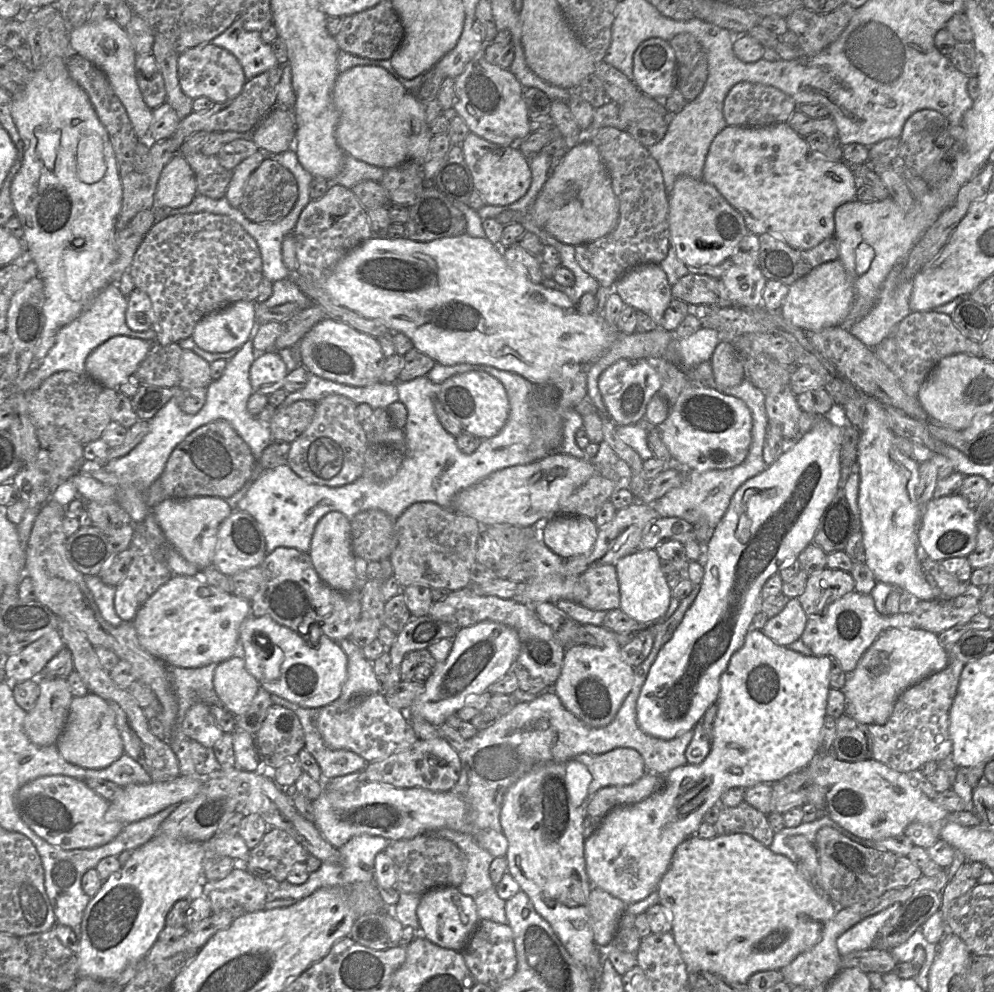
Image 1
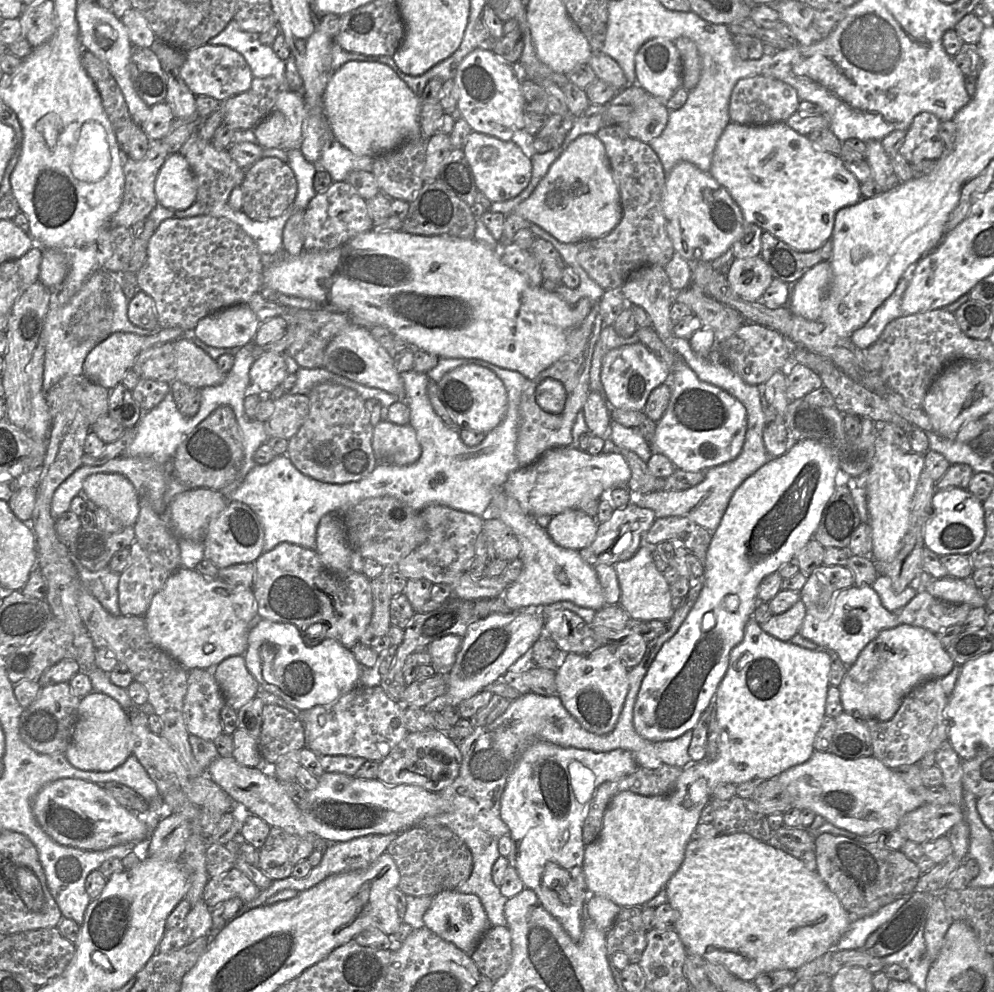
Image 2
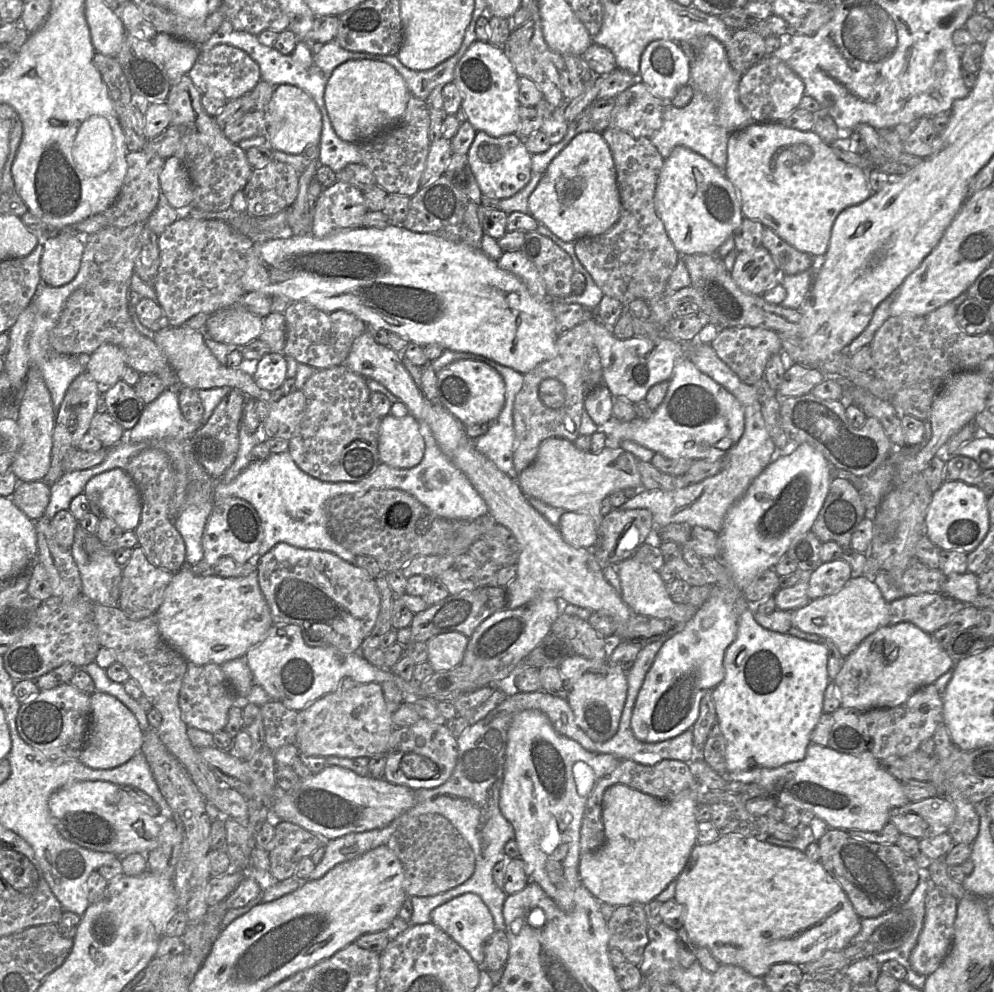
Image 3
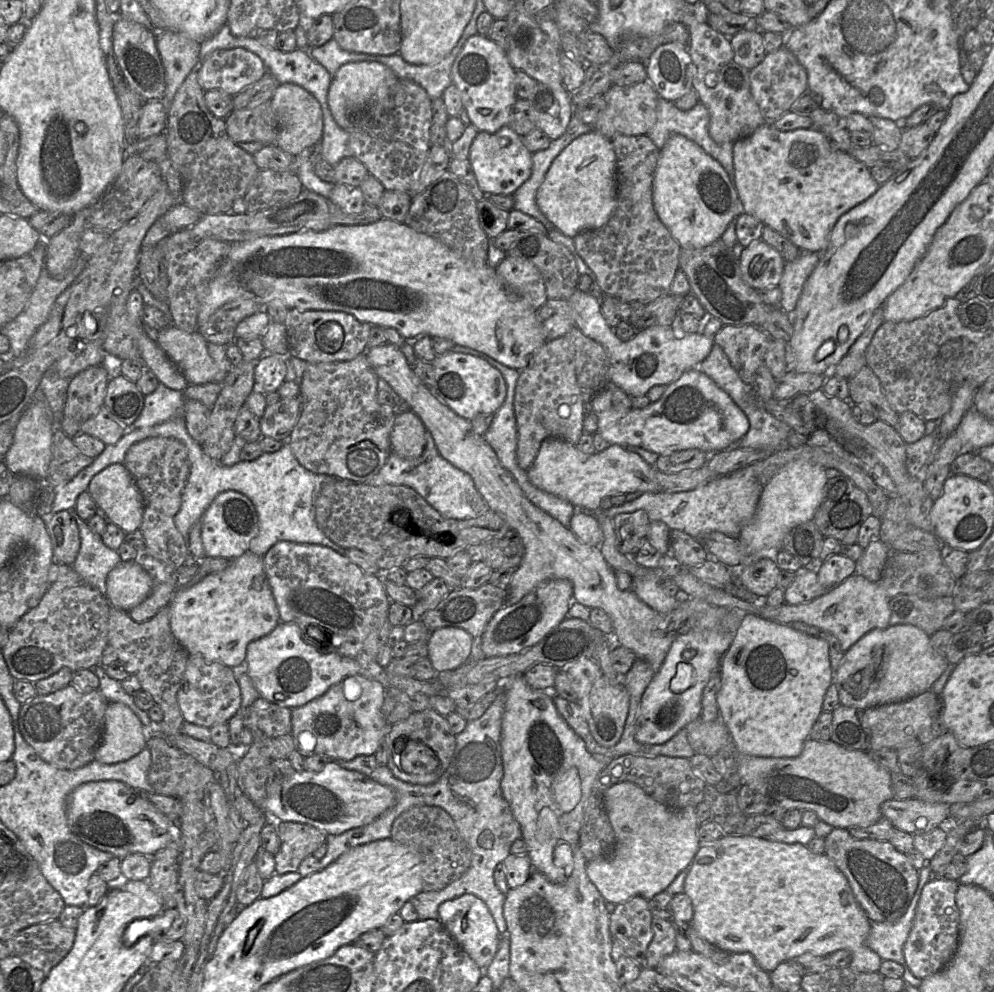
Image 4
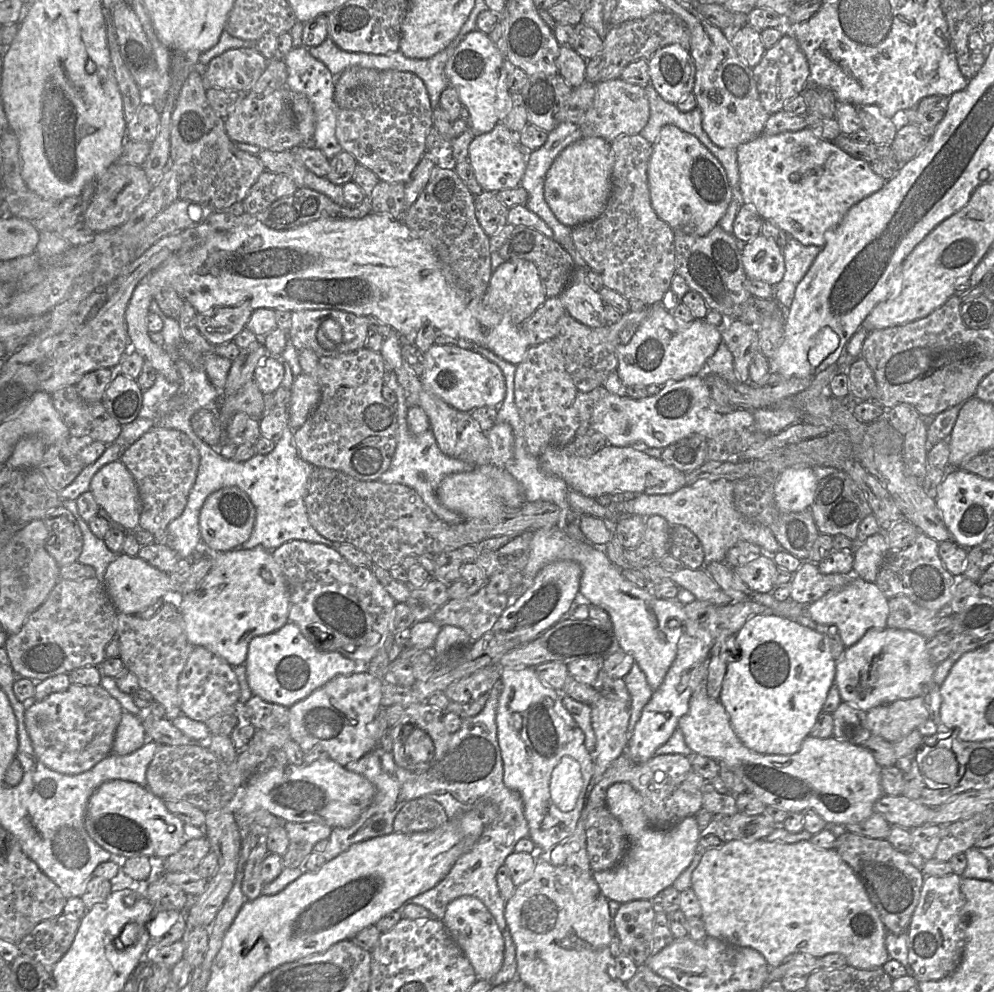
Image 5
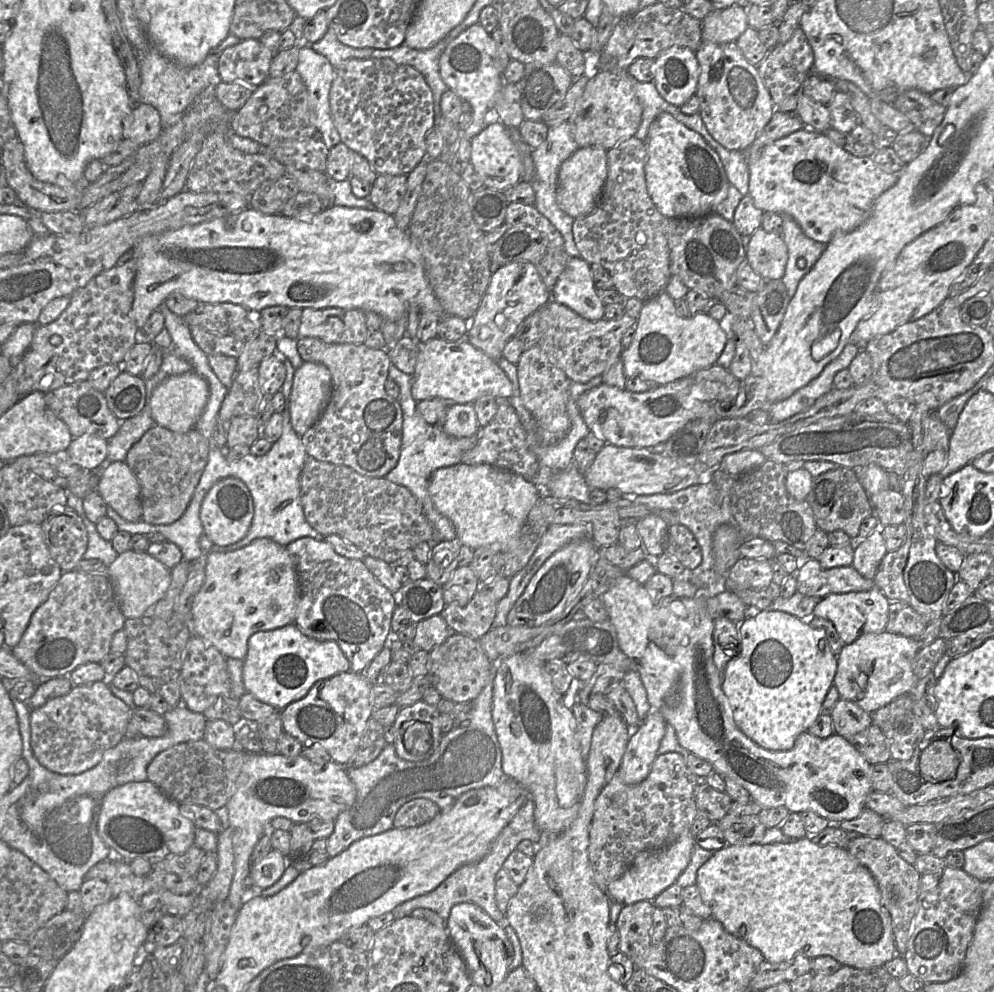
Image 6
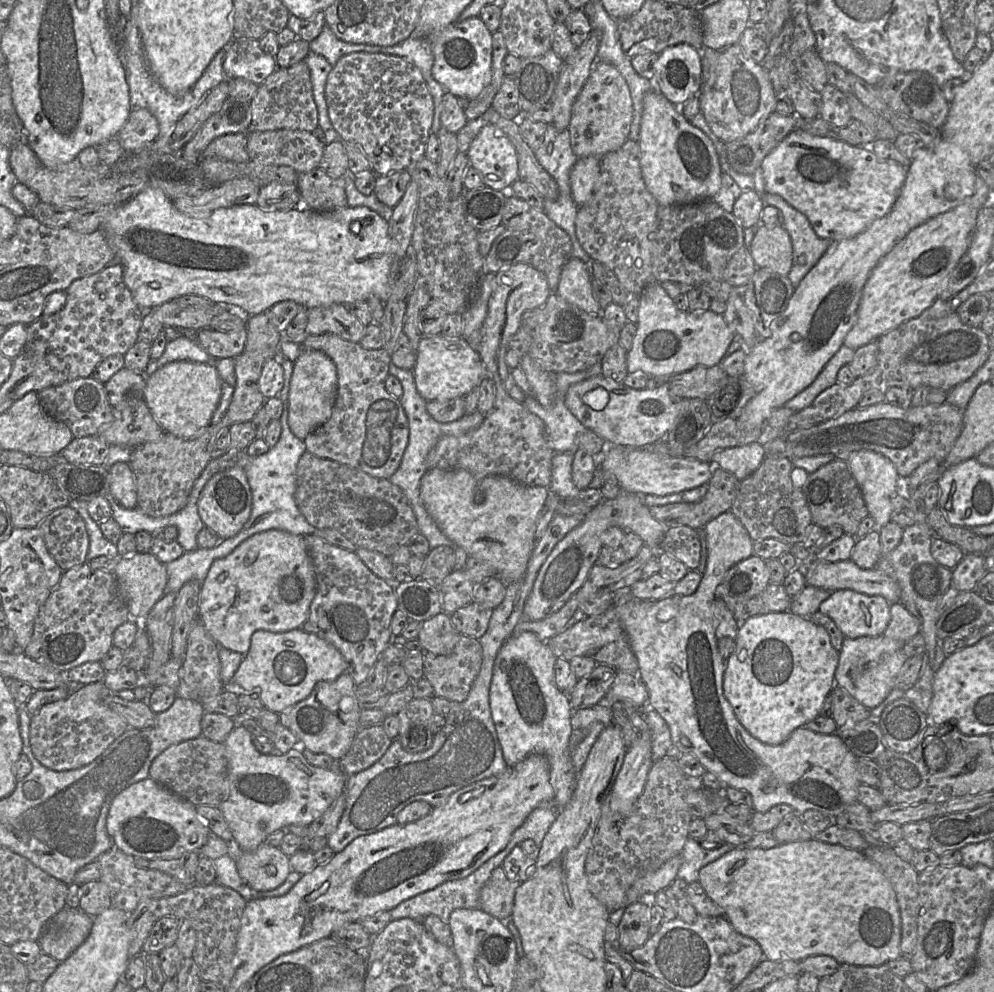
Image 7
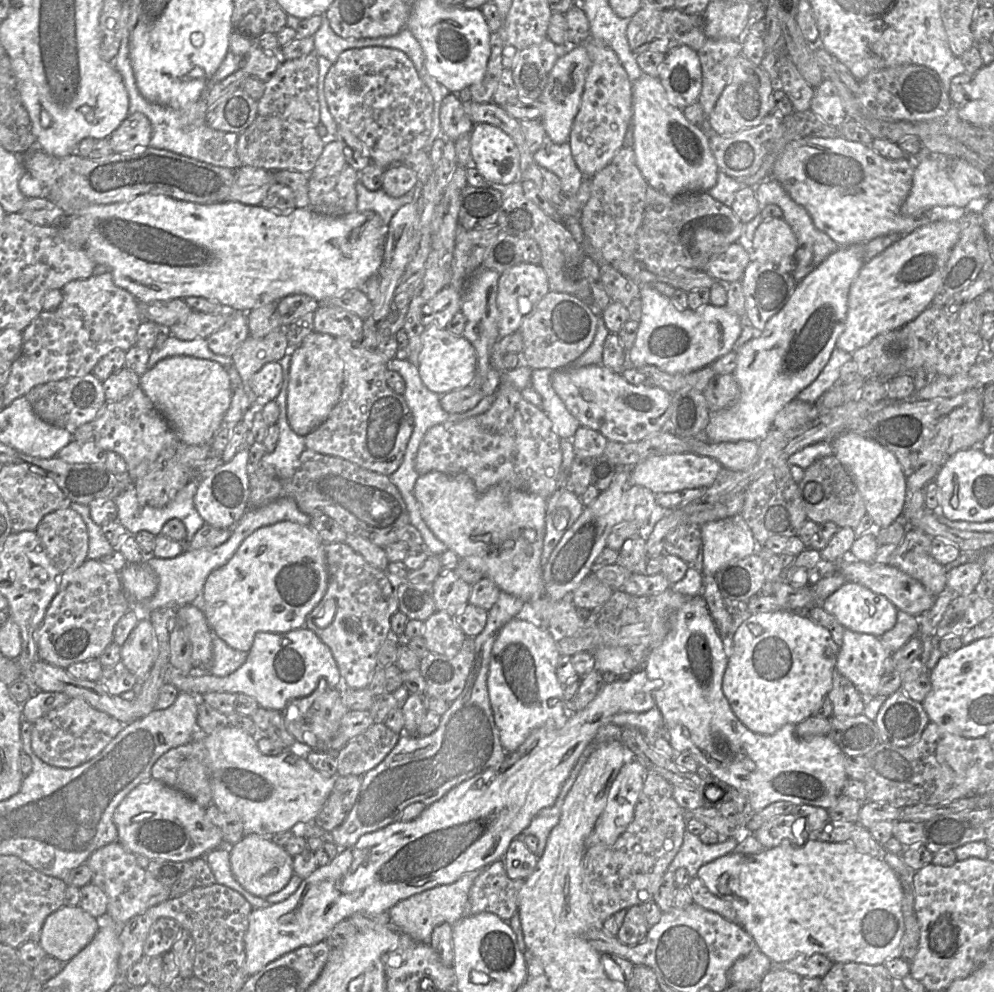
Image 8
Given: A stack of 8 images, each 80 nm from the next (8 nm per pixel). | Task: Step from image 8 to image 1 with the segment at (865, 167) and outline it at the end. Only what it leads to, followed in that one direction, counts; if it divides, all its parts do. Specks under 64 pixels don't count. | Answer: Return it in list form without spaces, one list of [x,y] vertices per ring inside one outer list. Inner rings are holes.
[[[786,122],[760,127],[726,126],[713,139],[703,168],[702,180],[713,185],[722,196],[742,214],[750,233],[758,236],[769,233],[779,237],[797,250],[809,250],[834,236],[834,212],[840,205],[856,199],[857,187],[853,172],[844,161],[829,161],[811,151],[805,138],[796,133]]]

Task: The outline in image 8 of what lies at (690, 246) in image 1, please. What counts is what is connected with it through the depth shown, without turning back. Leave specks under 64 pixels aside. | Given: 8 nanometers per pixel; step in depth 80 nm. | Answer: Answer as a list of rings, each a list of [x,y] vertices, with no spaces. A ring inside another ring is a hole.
[[[647,74],[632,84],[633,149],[636,163],[654,189],[670,196],[707,192],[717,183],[718,166],[707,134],[670,104],[658,77]]]

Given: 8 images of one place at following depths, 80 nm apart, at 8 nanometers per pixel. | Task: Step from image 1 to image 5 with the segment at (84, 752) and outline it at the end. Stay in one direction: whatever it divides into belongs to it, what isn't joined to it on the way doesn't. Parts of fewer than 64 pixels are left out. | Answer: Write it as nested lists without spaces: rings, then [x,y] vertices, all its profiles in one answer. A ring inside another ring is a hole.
[[[124,711],[115,732],[112,753],[127,755],[139,749],[147,741],[140,717]]]

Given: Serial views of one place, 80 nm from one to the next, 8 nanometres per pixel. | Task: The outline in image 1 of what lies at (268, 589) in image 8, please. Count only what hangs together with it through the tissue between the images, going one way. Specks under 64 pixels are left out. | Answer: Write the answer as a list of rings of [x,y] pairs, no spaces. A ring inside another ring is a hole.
[[[173,575],[138,609],[132,623],[140,645],[167,665],[198,668],[234,655],[241,623],[251,615],[250,601],[206,584],[201,577]]]

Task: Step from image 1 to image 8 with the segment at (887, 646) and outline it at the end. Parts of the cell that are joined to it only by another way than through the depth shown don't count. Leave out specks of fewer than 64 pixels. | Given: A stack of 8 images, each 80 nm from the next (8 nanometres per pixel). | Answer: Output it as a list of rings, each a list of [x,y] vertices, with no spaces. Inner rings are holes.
[[[844,629],[836,670],[848,678],[864,698],[878,695],[885,661],[891,655],[879,637]]]

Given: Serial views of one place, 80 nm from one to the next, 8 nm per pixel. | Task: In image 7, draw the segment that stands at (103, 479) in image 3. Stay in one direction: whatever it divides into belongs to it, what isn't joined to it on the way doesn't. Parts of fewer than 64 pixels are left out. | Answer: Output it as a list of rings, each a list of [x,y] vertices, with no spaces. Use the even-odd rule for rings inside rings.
[[[118,462],[108,469],[109,496],[126,509],[137,507],[137,487],[129,463]]]

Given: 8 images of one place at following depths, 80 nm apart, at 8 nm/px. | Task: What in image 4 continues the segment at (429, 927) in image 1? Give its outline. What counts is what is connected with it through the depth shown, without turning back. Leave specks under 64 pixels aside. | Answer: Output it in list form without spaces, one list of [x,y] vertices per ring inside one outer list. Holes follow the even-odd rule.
[[[463,894],[443,902],[438,916],[449,934],[484,972],[497,953],[501,936],[486,904],[473,894]]]

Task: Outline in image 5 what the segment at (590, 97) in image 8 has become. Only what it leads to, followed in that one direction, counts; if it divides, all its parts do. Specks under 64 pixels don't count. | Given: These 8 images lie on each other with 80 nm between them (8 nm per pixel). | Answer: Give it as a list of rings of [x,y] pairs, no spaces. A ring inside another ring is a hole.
[[[621,78],[595,85],[593,104],[579,122],[582,137],[601,137],[612,143],[620,136],[639,134],[650,116],[650,106],[644,87],[627,83]]]

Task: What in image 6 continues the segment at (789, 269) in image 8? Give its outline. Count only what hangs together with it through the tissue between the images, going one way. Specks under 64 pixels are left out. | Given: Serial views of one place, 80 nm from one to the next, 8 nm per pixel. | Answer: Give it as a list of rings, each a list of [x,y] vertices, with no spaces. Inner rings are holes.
[[[761,227],[752,234],[746,248],[746,261],[764,280],[782,279],[785,273],[787,260],[788,249],[783,237],[776,233],[768,233]]]

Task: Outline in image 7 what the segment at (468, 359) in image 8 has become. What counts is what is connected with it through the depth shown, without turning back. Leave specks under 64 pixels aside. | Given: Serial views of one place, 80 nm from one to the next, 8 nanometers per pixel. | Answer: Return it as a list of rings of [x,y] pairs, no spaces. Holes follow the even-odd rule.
[[[438,334],[422,337],[413,374],[418,393],[428,402],[465,397],[487,377],[487,369],[478,352],[465,339]]]

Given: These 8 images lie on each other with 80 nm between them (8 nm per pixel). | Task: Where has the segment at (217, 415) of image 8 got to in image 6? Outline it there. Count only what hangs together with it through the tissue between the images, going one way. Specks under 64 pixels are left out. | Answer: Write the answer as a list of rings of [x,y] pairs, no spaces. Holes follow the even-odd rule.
[[[189,371],[165,379],[152,393],[150,399],[151,417],[155,425],[178,433],[194,429],[209,398],[207,381],[195,371]]]

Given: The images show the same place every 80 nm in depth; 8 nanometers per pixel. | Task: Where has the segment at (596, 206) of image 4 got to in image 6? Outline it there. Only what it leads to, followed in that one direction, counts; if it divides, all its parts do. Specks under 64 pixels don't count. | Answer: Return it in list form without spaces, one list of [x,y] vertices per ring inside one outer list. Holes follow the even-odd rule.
[[[579,147],[559,169],[556,200],[572,218],[590,214],[597,206],[607,178],[607,150],[602,147]]]

